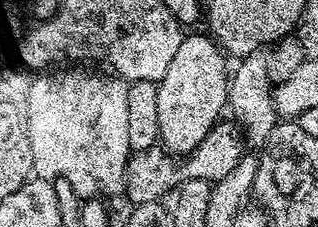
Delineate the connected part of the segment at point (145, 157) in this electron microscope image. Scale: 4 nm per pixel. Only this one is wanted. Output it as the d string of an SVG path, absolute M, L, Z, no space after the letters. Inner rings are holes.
M219 121L214 128L192 149L192 153L177 157L161 146L156 146L150 151L136 151L126 160L126 180L124 181L124 199L130 205L144 202L156 202L165 200L165 195L177 192L181 183L188 181L200 181L213 184L219 179L227 179L239 169L238 162L244 152L244 140L241 130L233 122Z

